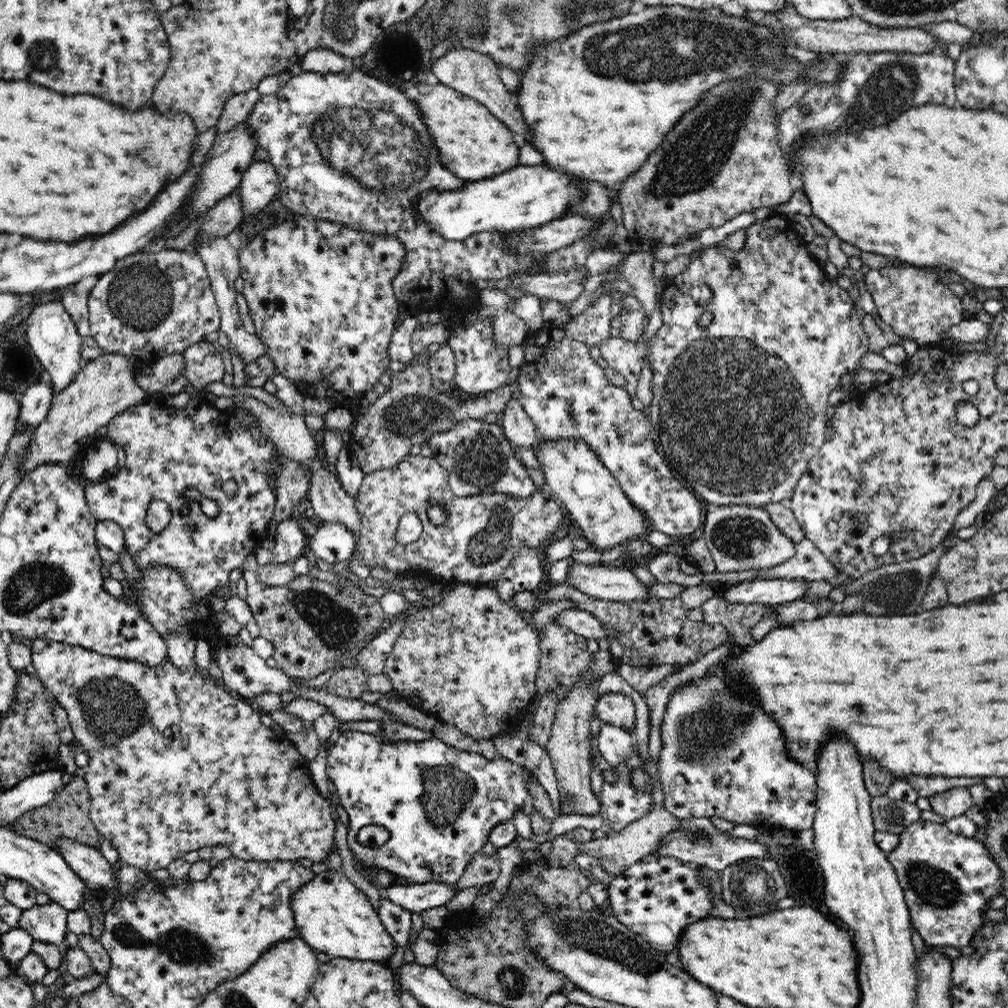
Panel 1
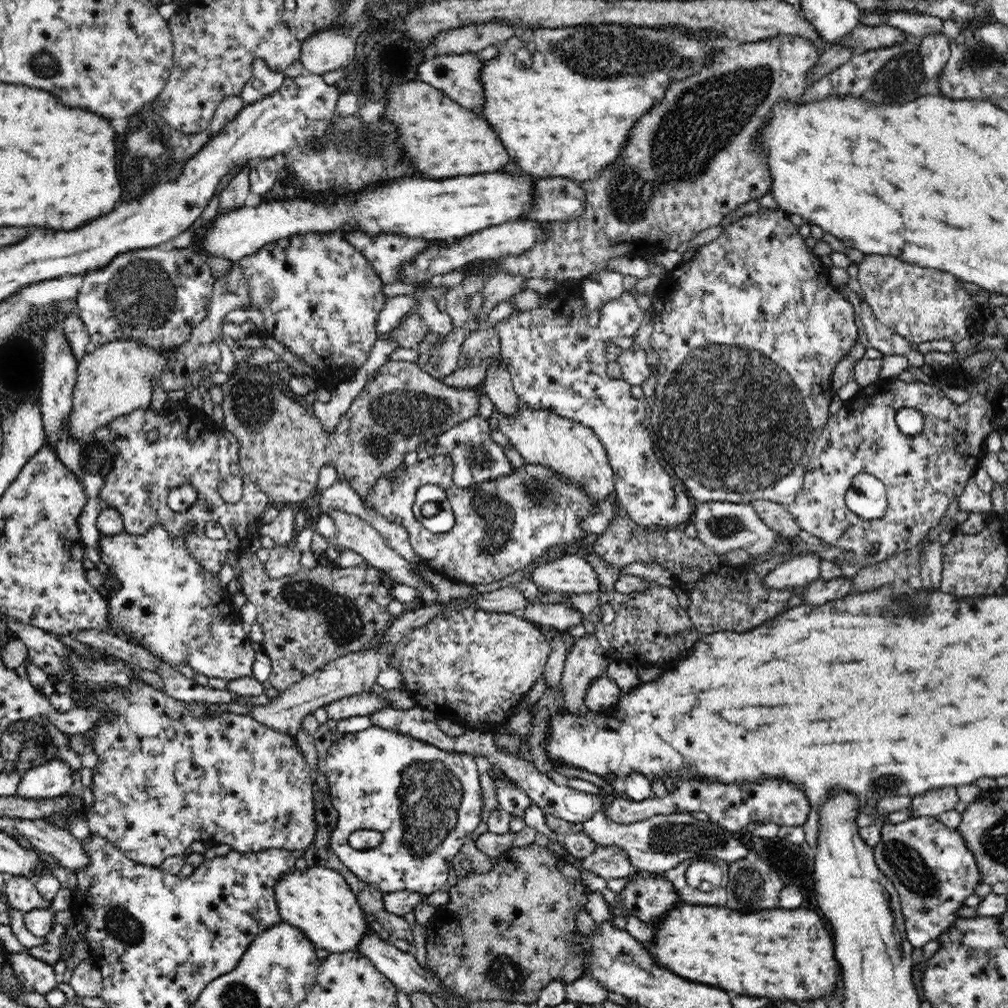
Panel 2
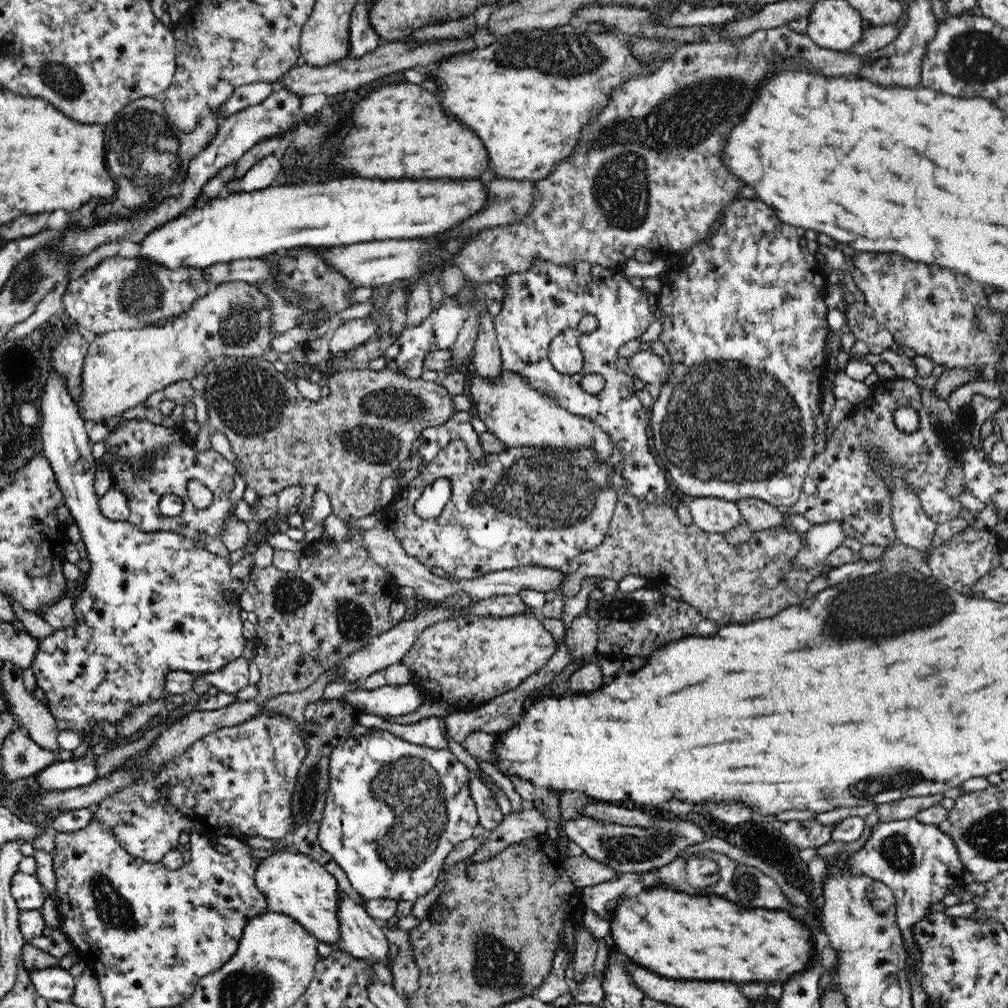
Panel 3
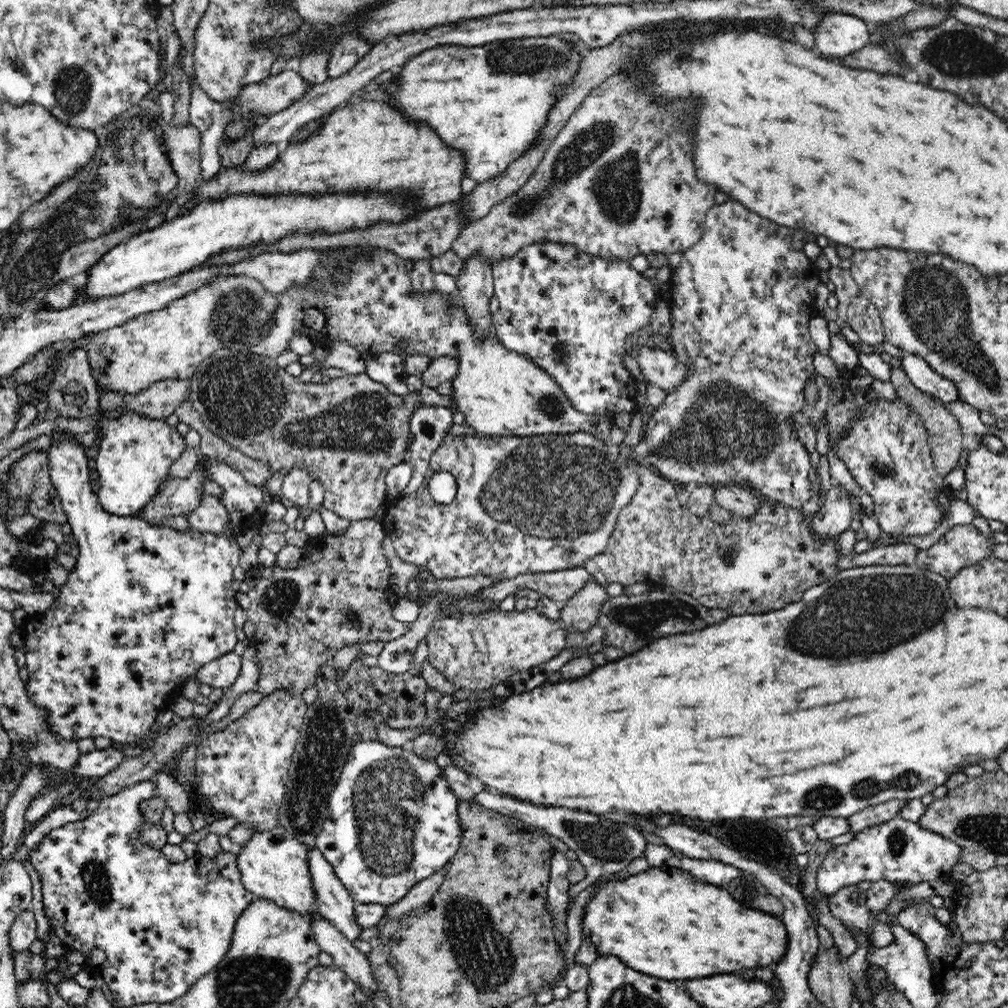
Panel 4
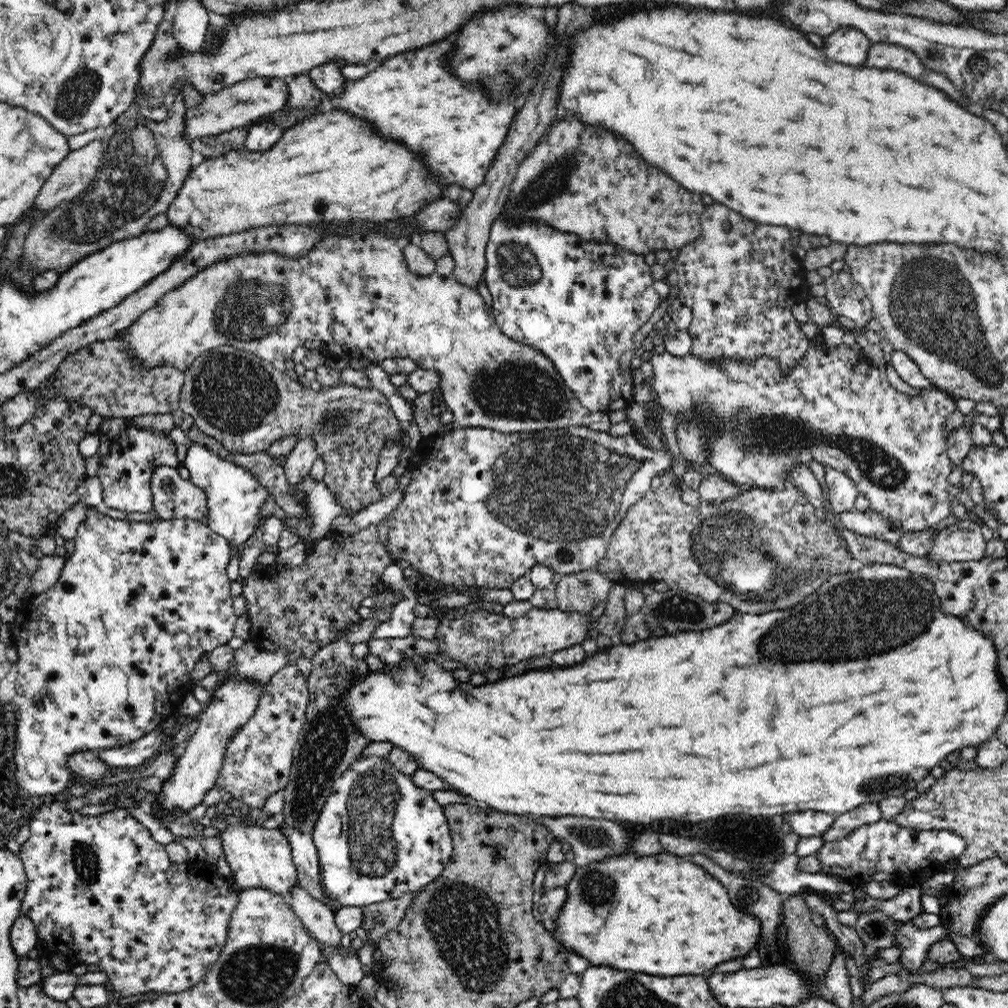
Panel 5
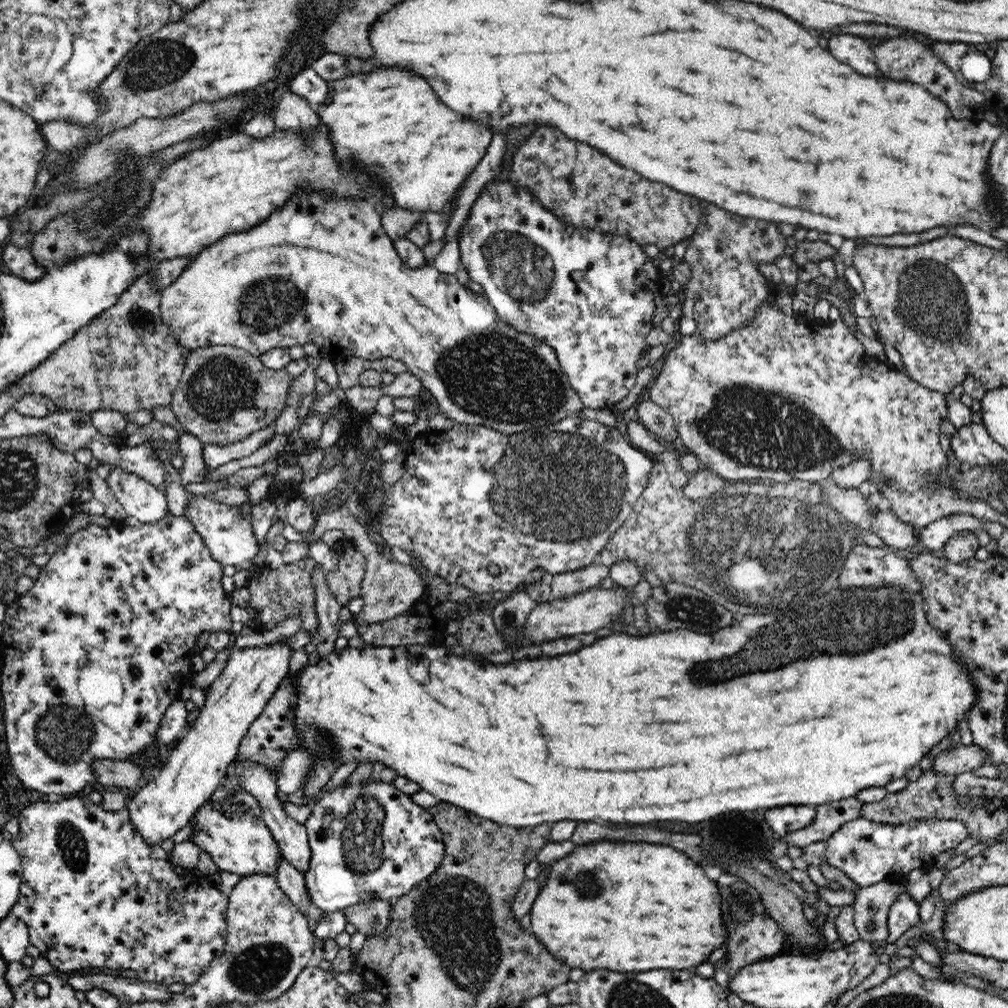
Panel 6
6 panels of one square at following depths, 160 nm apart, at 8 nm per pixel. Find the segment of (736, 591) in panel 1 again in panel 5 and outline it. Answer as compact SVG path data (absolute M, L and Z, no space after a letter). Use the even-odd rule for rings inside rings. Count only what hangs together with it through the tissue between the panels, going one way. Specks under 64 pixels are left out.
M824 466L825 481L829 488L829 507L832 513L842 514L854 510L858 487L843 472Z

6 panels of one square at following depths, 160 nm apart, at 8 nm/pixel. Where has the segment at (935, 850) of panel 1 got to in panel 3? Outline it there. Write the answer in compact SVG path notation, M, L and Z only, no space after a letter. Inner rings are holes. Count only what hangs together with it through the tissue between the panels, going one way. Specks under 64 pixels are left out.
M914 817L876 823L866 844L848 858L847 872L863 873L892 889L897 923L903 934L905 950L910 952L908 954L912 954L912 946L916 948L917 942L913 939L915 924L928 915L928 906L932 902L944 898L946 884L956 884L954 876L946 876L946 860L952 868L950 872L962 868L955 841L939 825L922 824Z

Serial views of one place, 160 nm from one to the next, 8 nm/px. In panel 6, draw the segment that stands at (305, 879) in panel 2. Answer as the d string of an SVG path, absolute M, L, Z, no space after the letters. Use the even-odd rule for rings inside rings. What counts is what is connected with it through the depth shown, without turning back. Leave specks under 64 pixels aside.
M206 801L189 820L194 832L191 841L200 851L210 855L219 872L234 872L238 876L256 874L274 875L282 860L282 852L262 818L256 817L246 805L226 801Z

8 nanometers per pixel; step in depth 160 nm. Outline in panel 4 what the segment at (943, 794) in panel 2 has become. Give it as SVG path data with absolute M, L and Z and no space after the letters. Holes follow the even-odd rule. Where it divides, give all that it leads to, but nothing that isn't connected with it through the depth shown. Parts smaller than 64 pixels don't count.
M892 799L888 802L876 806L869 806L849 816L849 831L854 834L862 832L865 828L892 820L898 817L899 810L905 805L907 800Z

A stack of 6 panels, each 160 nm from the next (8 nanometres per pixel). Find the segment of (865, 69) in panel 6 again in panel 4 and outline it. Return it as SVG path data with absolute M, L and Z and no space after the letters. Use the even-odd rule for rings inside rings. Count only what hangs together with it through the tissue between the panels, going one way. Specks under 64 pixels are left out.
M830 12L816 26L814 49L827 58L850 56L870 43L872 30L865 20L852 14Z

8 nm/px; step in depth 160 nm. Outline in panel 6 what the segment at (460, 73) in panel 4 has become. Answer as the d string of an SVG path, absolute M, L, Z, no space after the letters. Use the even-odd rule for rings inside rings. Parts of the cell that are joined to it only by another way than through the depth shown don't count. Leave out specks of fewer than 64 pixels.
M378 70L364 75L346 76L327 82L328 98L316 109L321 124L327 124L334 140L335 152L352 164L368 164L379 184L386 184L387 192L398 208L412 212L438 212L449 202L456 190L464 186L467 176L486 154L492 132L476 122L464 120L460 114L446 108L432 92L432 88L408 70Z

